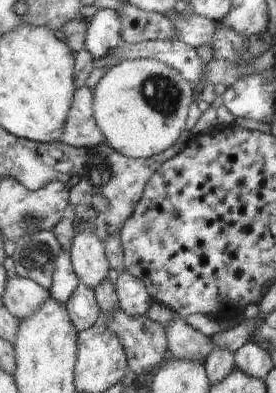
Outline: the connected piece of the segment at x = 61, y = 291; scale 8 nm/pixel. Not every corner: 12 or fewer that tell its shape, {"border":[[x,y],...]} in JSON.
{"border":[[69,252],[54,262],[50,296],[65,305],[79,283]]}

